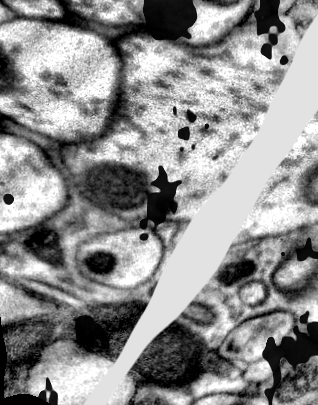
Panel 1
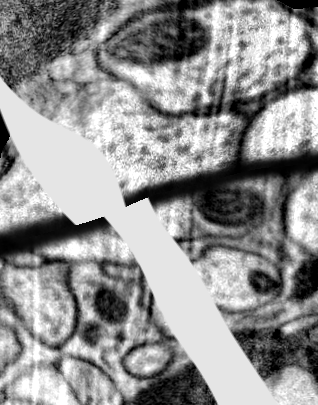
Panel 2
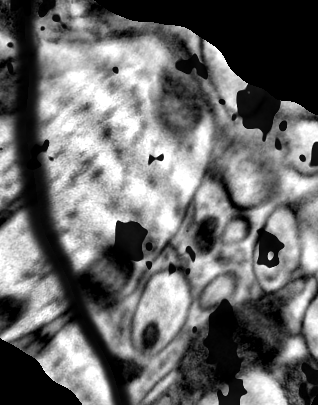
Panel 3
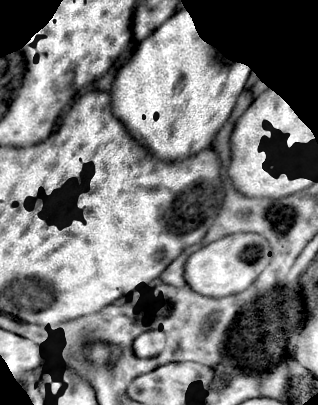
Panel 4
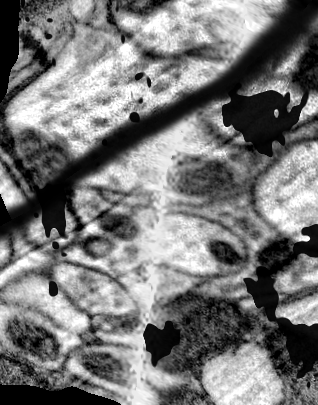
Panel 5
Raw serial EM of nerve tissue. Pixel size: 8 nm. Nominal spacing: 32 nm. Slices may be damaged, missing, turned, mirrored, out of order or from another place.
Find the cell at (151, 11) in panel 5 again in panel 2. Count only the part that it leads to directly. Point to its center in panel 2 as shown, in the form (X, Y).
(248, 50)

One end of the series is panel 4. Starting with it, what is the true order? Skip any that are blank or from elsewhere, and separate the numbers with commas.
4, 1, 3, 5, 2

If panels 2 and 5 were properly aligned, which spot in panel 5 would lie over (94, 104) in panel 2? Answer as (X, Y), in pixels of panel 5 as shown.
(94, 54)

